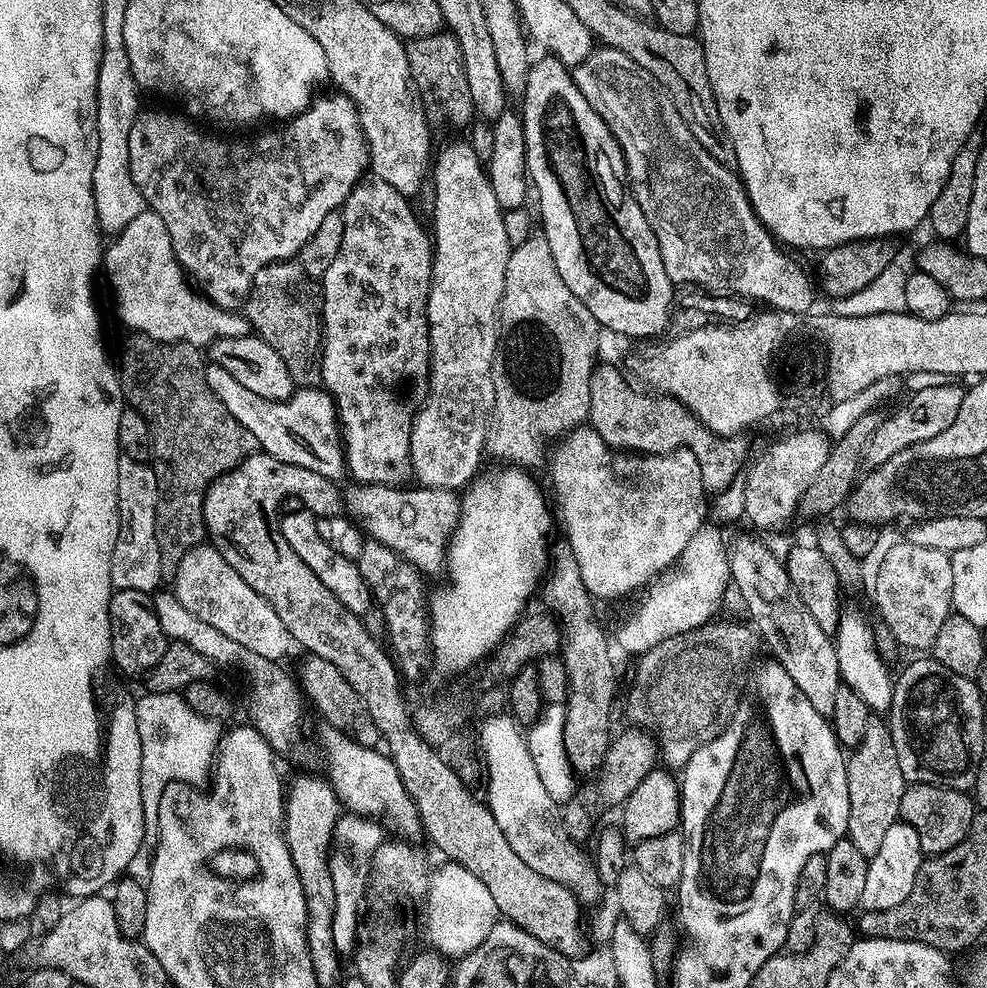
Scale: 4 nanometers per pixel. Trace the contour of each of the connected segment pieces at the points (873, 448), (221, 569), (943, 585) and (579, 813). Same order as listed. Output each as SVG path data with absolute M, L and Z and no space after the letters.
M951 382L946 386L926 386L926 390L911 393L907 397L909 400L893 416L891 414L885 415L884 421L878 426L878 430L874 430L874 438L870 438L870 446L866 446L864 464L869 469L877 468L882 466L882 462L890 462L890 458L894 458L894 454L920 442L927 442L930 438L935 438L937 434L942 434L942 430L950 430L950 425L954 423L954 418L958 418L958 410L962 410L962 402L964 401L965 389L959 388L957 384L959 383Z
M205 542L188 551L186 558L178 562L174 579L178 602L186 606L190 614L234 638L234 642L246 646L246 650L254 650L254 654L262 654L262 658L280 662L285 659L283 656L287 654L288 647L293 647L292 636L286 626L282 626L282 618L274 614L274 606L270 606L262 594L255 592L211 543Z
M901 542L894 545L884 557L882 556L879 557L880 569L876 572L876 608L880 611L879 619L890 630L890 634L894 634L901 649L931 649L934 638L938 638L938 630L942 630L942 622L946 622L946 618L953 615L954 574L950 570L951 555L927 546Z
M626 728L626 731L616 735L609 743L606 758L603 759L603 766L596 774L598 779L594 785L581 785L573 793L561 809L561 825L565 835L569 839L583 840L589 836L596 820L604 810L614 806L621 807L646 774L652 772L658 760L658 749L651 735L643 730Z

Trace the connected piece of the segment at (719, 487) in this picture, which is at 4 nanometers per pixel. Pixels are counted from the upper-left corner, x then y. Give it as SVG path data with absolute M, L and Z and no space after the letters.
M597 363L590 378L590 427L610 447L646 456L666 456L677 448L689 448L702 470L702 482L709 493L726 490L726 486L735 482L748 456L744 438L719 436L710 431L686 405L669 395L649 394L644 390L635 392L616 368L613 363Z

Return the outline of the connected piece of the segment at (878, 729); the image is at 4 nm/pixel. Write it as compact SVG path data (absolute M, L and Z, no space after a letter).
M869 723L866 734L857 748L851 749L847 757L848 797L850 798L850 818L846 838L858 846L862 855L871 858L878 854L884 835L900 820L902 794L906 781L902 766L898 766L898 750L894 750L889 725Z

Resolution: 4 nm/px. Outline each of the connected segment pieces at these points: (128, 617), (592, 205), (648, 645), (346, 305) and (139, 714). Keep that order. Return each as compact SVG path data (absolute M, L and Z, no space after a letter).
M115 589L108 607L110 614L110 638L112 639L112 663L117 673L147 677L158 666L158 658L169 646L162 626L158 626L158 614L154 614L152 596L142 590Z
M551 54L545 55L543 58L545 60L539 61L537 59L533 63L528 75L526 90L522 97L522 103L524 103L522 119L524 122L524 153L526 154L526 163L528 163L528 178L531 187L534 189L534 196L540 199L538 220L539 223L540 220L544 223L542 234L546 238L546 242L550 242L550 254L554 258L554 266L558 266L558 274L562 278L562 282L566 286L570 286L574 298L578 298L578 302L582 302L582 306L586 306L586 310L590 310L590 314L594 314L596 323L601 328L609 328L620 338L622 336L633 336L636 340L644 340L647 336L656 336L667 326L668 320L670 324L673 319L672 291L674 291L674 285L672 279L666 274L666 266L662 266L662 254L658 250L658 238L654 234L654 230L650 230L650 222L646 222L646 214L642 214L638 202L632 197L625 177L622 175L624 172L624 153L620 151L620 147L616 139L612 137L612 132L609 131L604 119L590 106L590 102L586 102L582 92L578 90L569 65L563 64L561 60L557 60Z
M705 522L694 538L686 542L686 550L682 550L675 565L643 593L644 601L621 622L616 632L621 650L639 654L658 646L658 642L666 642L666 638L674 638L709 623L719 610L728 588L730 592L732 575L728 569L728 549L726 536L724 540L712 522Z
M365 178L357 184L355 190L344 200L344 229L342 230L342 246L338 246L338 258L326 270L322 278L322 299L324 301L324 339L322 351L318 357L318 376L324 379L323 387L336 404L336 418L340 425L340 438L344 445L344 463L347 475L357 484L388 484L400 486L404 479L412 476L410 462L410 434L412 419L420 411L421 404L428 397L428 291L432 285L432 254L434 240L424 233L419 220L412 213L409 197L404 196L394 186L375 178Z
M149 691L147 695L137 699L135 706L138 738L142 738L140 785L144 826L155 830L158 826L158 802L167 784L181 780L184 784L200 786L209 779L222 728L217 721L192 710L179 692Z

